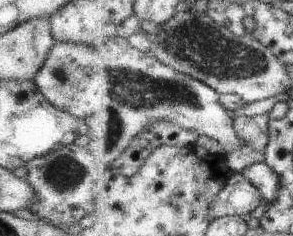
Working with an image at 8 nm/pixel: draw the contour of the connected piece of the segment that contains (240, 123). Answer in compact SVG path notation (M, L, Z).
M234 112L231 114L239 138L242 138L245 145L249 145L253 151L263 153L269 144L270 115L247 117Z

